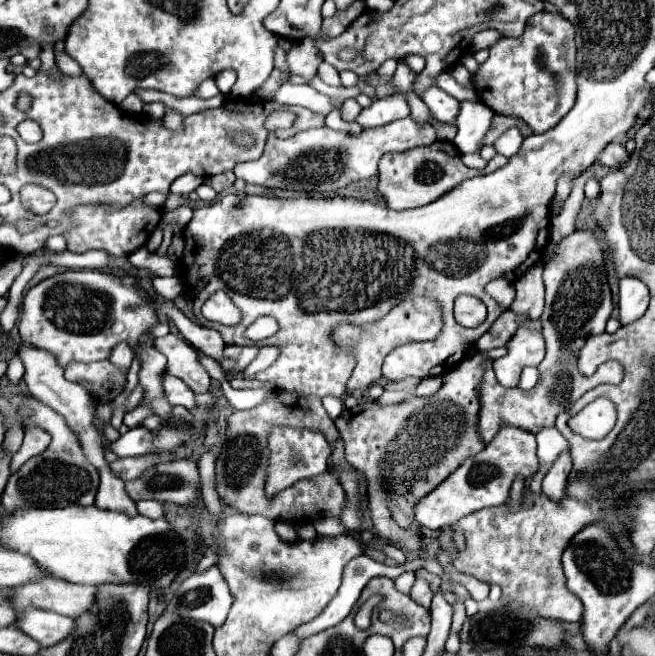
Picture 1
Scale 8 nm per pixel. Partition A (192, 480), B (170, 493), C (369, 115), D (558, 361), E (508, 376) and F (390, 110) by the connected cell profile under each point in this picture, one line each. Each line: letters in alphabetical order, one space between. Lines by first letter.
A B
C F
D
E

